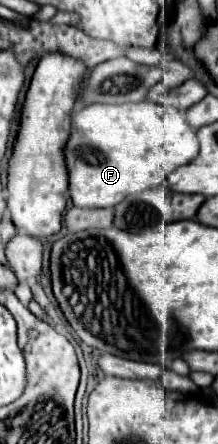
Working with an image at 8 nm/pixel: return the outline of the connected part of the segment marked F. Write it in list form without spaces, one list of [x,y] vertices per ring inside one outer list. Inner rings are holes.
[[[143,100],[125,104],[91,104],[71,114],[71,136],[63,148],[65,164],[69,170],[69,196],[77,208],[109,208],[117,206],[127,194],[149,190],[165,182],[165,146],[167,132],[163,124],[165,106]]]

